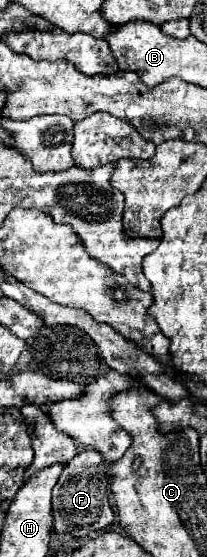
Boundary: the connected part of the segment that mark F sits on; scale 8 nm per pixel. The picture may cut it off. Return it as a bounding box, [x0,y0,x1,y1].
[53,450,113,538]

